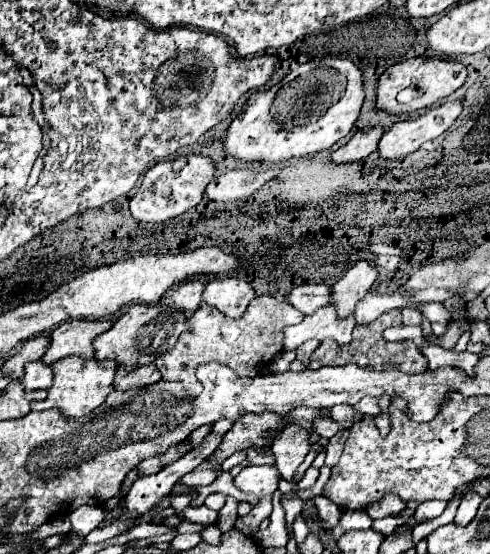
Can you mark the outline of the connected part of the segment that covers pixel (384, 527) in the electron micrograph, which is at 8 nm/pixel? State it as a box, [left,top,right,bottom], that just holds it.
[372,516,407,536]

